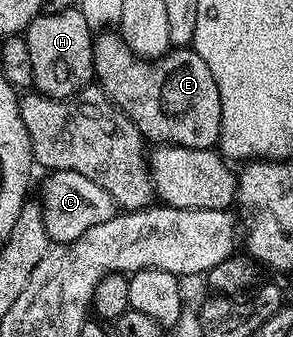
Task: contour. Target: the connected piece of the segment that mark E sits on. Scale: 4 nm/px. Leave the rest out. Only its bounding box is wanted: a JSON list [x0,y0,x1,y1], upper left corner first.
[94,33,222,151]

